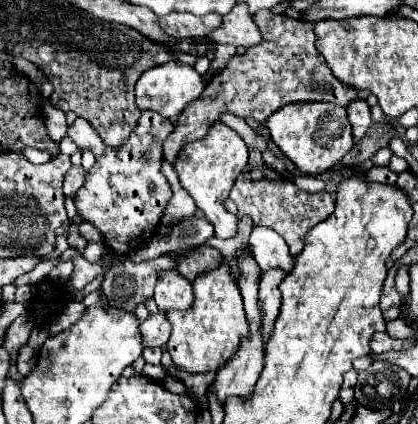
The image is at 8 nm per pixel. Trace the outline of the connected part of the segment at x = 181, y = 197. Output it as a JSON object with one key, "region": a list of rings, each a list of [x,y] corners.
{"region":[[[163,160],[161,172],[167,176],[167,180],[169,180],[171,188],[173,188],[173,198],[169,200],[169,204],[167,204],[167,208],[165,208],[165,214],[163,214],[163,218],[161,218],[161,224],[163,224],[163,226],[173,226],[175,220],[193,216],[197,208],[195,208],[193,198],[191,198],[191,196],[187,194],[187,190],[181,186],[173,164],[169,164],[167,160]]]}

